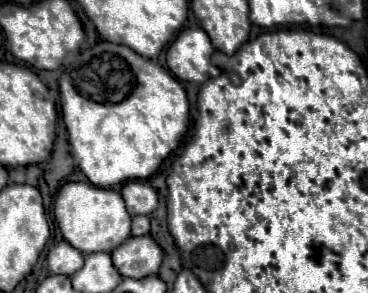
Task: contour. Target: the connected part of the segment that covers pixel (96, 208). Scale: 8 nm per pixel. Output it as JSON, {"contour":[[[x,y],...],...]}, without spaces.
{"contour":[[[66,182],[54,198],[54,217],[64,240],[82,254],[112,252],[130,236],[130,216],[120,194],[108,188],[96,188],[88,182]]]}

